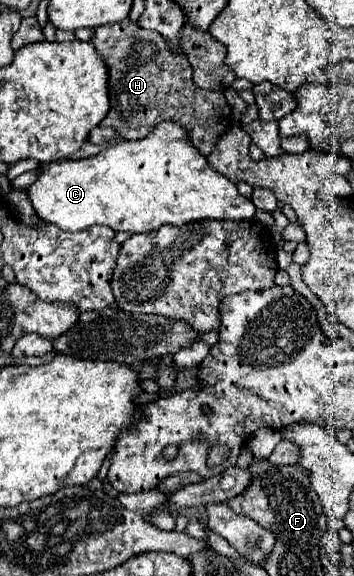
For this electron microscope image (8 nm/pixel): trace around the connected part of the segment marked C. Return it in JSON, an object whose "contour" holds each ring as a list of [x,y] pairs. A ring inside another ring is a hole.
{"contour":[[[168,121],[164,125],[156,125],[156,129],[140,141],[120,141],[94,157],[76,161],[64,159],[42,165],[38,179],[26,189],[26,193],[36,215],[64,231],[82,231],[92,225],[104,225],[114,231],[148,233],[160,229],[162,225],[184,225],[200,219],[240,221],[254,217],[252,201],[242,197],[232,181],[212,171],[206,157],[200,157],[200,153],[192,149],[192,143],[180,125],[172,125]]]}

